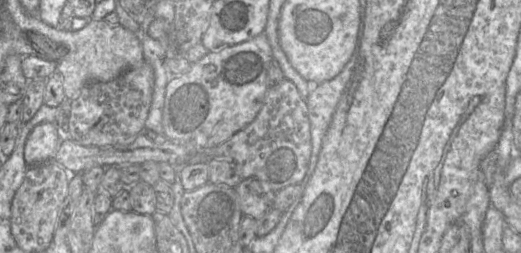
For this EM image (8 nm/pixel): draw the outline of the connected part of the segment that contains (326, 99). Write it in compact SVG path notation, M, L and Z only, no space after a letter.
M358 37L354 53L343 70L329 81L320 84L312 84L311 91L306 98L311 128L312 153L308 171L300 184L302 190L305 189L307 182L314 172L324 138L331 124L337 105L347 89L358 63L360 47L361 44Z

